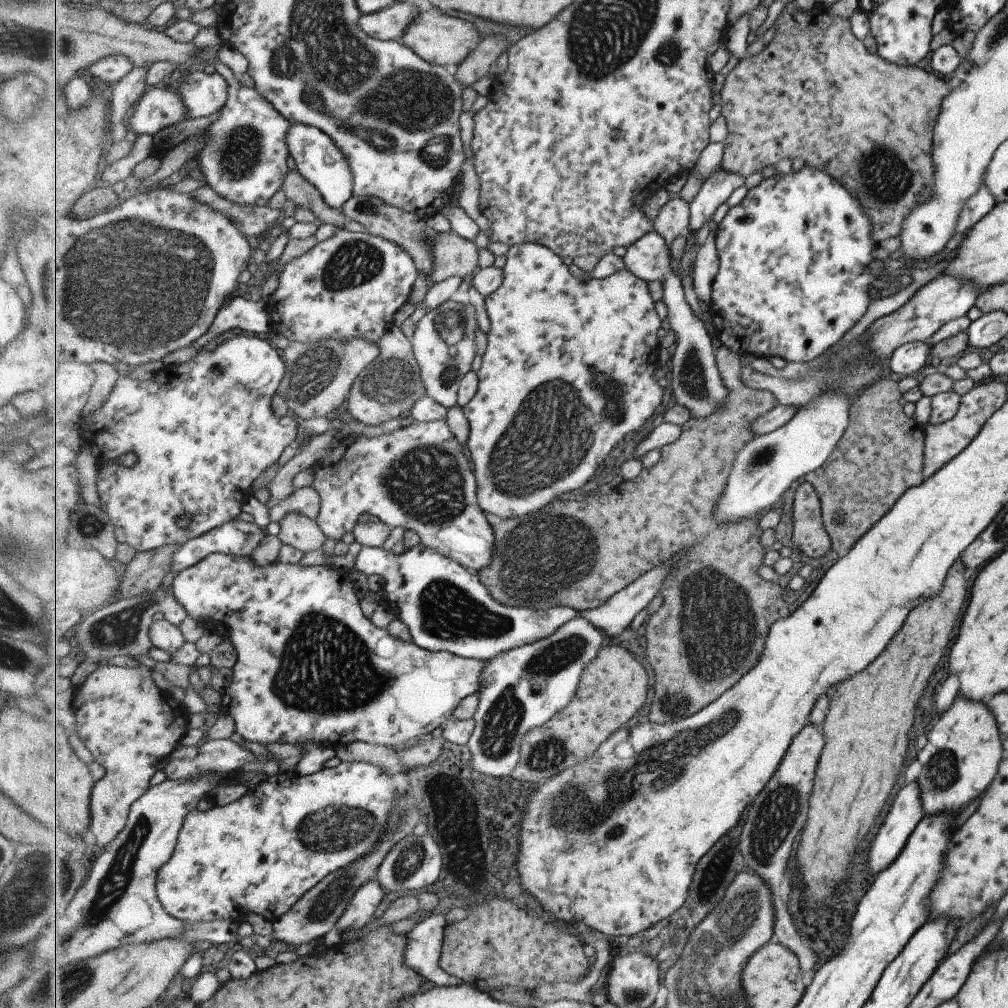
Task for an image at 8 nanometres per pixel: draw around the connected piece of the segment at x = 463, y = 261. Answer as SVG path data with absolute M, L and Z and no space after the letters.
M454 230L448 233L434 231L428 240L434 248L436 268L433 278L444 282L452 277L472 276L480 266L480 252L474 240L457 234Z

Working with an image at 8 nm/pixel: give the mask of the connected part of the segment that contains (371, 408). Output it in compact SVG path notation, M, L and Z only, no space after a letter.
M394 325L380 340L380 344L380 358L360 375L348 402L349 412L355 419L374 426L393 418L402 418L403 412L412 410L412 406L428 396L413 339L404 332L403 327Z

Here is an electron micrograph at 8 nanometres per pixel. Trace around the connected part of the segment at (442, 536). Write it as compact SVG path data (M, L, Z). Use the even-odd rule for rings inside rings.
M416 419L414 424L390 434L342 441L325 458L320 459L313 469L313 484L322 496L322 514L317 521L328 538L341 541L348 532L354 533L360 516L372 514L391 527L402 526L406 531L416 530L422 536L423 544L448 558L458 560L462 566L476 573L480 574L480 570L492 564L497 532L490 522L489 513L479 502L477 473L447 420L422 422Z

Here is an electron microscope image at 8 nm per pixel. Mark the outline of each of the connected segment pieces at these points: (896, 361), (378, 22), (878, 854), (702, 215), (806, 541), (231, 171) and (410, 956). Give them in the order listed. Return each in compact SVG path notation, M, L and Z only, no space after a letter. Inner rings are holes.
M929 340L910 342L910 344L904 344L898 350L894 350L886 365L886 373L896 378L903 378L918 372L926 364L930 350L928 343Z
M398 1L390 8L382 8L380 12L364 13L360 26L374 38L402 41L406 30L424 14L420 11L422 9L414 2Z
M916 780L907 785L904 784L902 790L896 794L894 802L890 804L890 812L886 814L880 830L876 832L876 836L874 836L874 840L872 840L870 848L868 848L868 872L872 876L878 874L884 868L888 868L898 858L902 848L906 846L906 840L908 840L923 816L924 808L922 808L922 798L920 798L920 790L918 790Z
M720 169L704 182L700 194L691 202L693 212L691 232L700 232L710 220L716 218L718 208L726 204L736 188L746 186L746 176Z
M808 480L801 481L796 492L792 540L808 558L831 556L830 537L821 509L814 485Z
M219 58L214 59L212 63L216 73L226 76L230 90L228 90L228 102L221 110L220 118L203 132L208 138L206 138L204 148L196 157L198 165L212 192L216 191L220 196L224 196L232 202L238 202L242 206L268 206L272 196L283 190L288 176L292 174L288 157L292 157L289 138L293 123L266 96L262 96L256 87L249 88L242 85L240 77L234 75Z
M436 912L415 927L408 935L406 964L430 979L437 986L460 986L464 980L448 974L441 965L444 941L448 926L446 914Z

